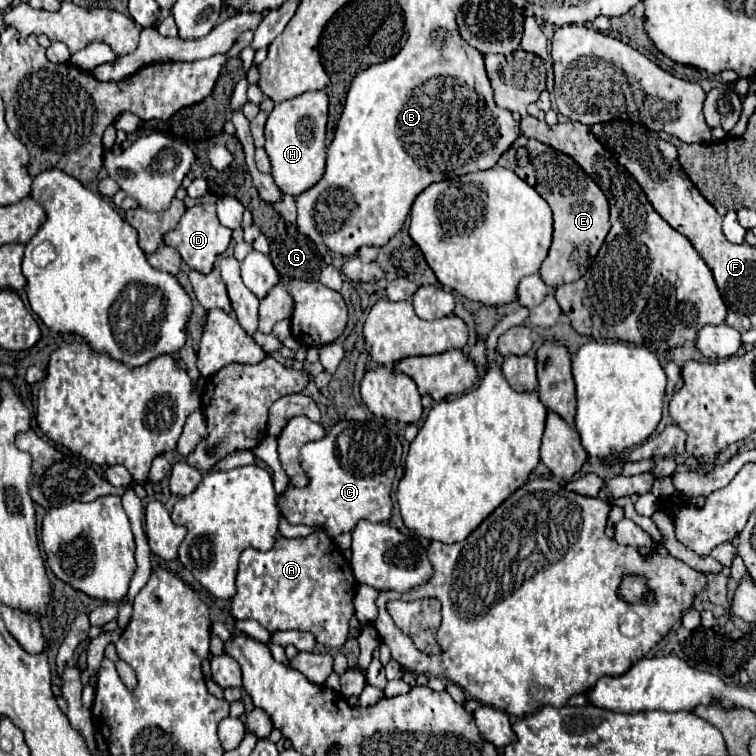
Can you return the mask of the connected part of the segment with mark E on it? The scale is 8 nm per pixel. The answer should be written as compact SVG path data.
M523 134L511 144L497 164L513 170L519 178L533 186L553 210L553 242L539 270L543 282L557 288L579 280L587 272L609 232L609 202L601 188L573 158Z

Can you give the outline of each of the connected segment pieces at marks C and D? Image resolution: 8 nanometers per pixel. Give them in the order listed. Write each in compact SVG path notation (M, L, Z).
M343 420L337 422L325 438L307 442L301 452L299 452L299 464L305 470L309 484L305 488L295 488L289 486L279 498L277 498L277 508L281 516L289 524L305 524L313 528L321 528L331 540L335 540L343 532L351 532L355 524L365 518L369 522L387 522L391 516L391 490L393 490L393 480L397 466L401 462L401 442L397 436L381 422L371 420L371 422L351 422Z
M197 204L197 206L189 208L183 214L181 222L177 224L177 228L167 232L163 240L165 240L167 246L175 248L181 254L183 262L189 264L193 270L197 270L201 274L209 274L213 264L215 264L215 260L227 250L227 246L231 242L231 230L219 224L219 218L215 214L215 206L213 204Z

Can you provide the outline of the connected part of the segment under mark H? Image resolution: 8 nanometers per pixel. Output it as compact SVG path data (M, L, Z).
M305 92L305 96L295 96L293 100L285 100L285 102L279 102L275 104L273 112L269 114L267 118L267 124L265 124L265 150L267 150L267 156L271 160L271 176L275 180L275 184L279 186L279 190L283 194L289 194L289 196L299 196L303 194L305 190L309 190L311 186L315 186L319 182L319 178L323 176L325 172L325 126L327 126L327 94L325 92Z

